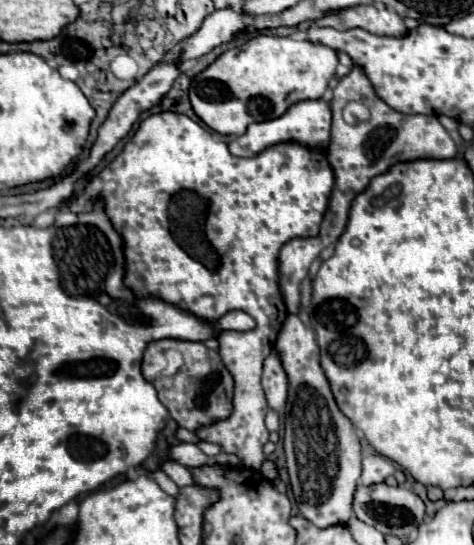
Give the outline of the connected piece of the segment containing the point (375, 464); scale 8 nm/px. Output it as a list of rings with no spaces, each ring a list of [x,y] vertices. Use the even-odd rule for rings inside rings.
[[[374,454],[374,456],[366,456],[362,460],[362,478],[360,482],[364,486],[368,484],[378,484],[378,482],[384,482],[390,474],[394,474],[394,462],[386,456],[380,456],[380,454]]]

